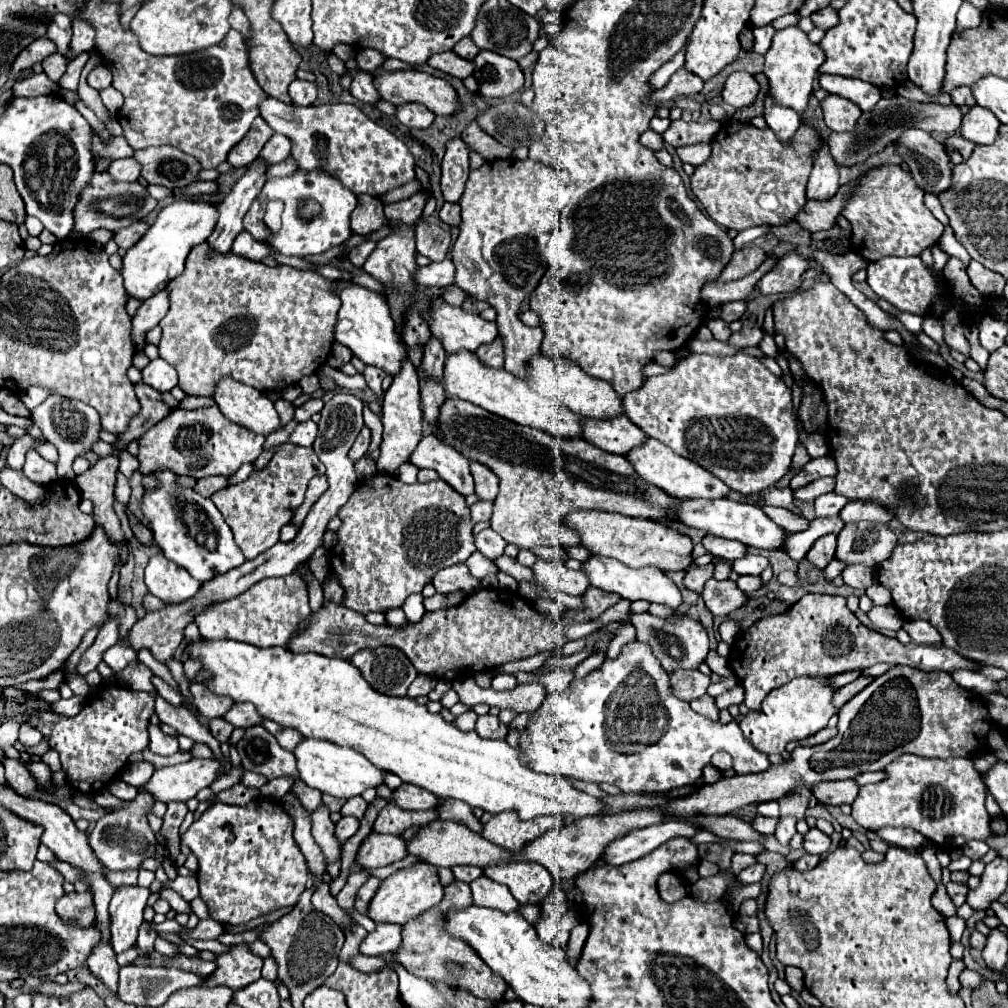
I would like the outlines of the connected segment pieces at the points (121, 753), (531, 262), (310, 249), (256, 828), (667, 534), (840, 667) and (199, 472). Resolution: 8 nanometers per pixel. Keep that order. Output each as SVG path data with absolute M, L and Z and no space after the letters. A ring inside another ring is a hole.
M104 686L98 694L90 696L86 706L74 718L62 718L46 710L46 702L26 700L24 704L16 704L14 698L24 696L16 688L4 690L6 698L6 714L20 716L28 708L42 708L38 716L30 716L30 724L34 724L48 740L50 748L60 754L62 770L68 776L72 788L82 794L88 794L88 788L104 788L112 778L116 778L118 768L124 768L128 756L134 752L142 752L148 746L148 724L154 714L154 696L148 692L136 692L126 686Z
M530 158L484 162L482 168L470 172L460 206L460 236L452 248L456 284L496 308L496 324L504 344L504 368L528 382L526 366L540 350L542 329L526 326L518 320L514 314L514 296L534 292L546 272L542 246L556 230L558 212L564 208L560 176Z
M296 170L290 176L284 178L270 178L264 184L264 190L260 192L260 196L252 202L250 210L246 212L244 218L244 230L258 242L266 242L274 252L286 254L286 256L310 256L310 254L318 254L318 252L326 252L332 246L340 246L344 240L350 238L352 230L350 230L350 214L356 208L356 194L352 194L352 190L346 190L342 186L342 182L338 182L338 178L334 178L332 174L326 174L322 170L318 172L304 172L304 170ZM302 198L314 198L320 202L322 212L320 216L316 216L310 222L302 222L298 218L298 202ZM270 200L282 200L284 210L282 210L282 228L276 234L270 234L270 230L266 228L262 216L264 216L264 206Z
M264 798L246 806L216 802L186 830L182 844L198 858L196 878L210 918L240 926L276 908L298 902L308 882L308 868L292 832L292 816L280 804Z
M578 510L566 518L566 526L580 534L582 546L586 546L592 554L616 558L632 568L656 566L664 572L676 572L686 570L692 564L692 540L678 530L666 528L658 522L628 518L622 514L610 514L600 510Z
M806 594L784 614L762 618L746 630L730 650L730 666L744 686L744 704L750 710L760 710L762 700L774 690L798 676L836 676L856 668L868 668L878 662L912 666L918 670L978 670L980 664L962 658L944 644L902 646L896 638L882 636L866 628L848 608L842 596Z
M216 406L196 410L176 408L138 440L140 472L154 474L158 470L174 470L178 476L192 476L196 480L206 476L232 476L242 464L254 462L260 456L264 440L262 434L254 434L226 420Z

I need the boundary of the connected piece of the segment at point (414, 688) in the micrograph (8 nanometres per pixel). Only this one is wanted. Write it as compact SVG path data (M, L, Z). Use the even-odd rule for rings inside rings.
M418 674L418 678L410 684L410 688L408 688L408 694L406 694L406 696L410 696L410 698L424 696L424 694L428 694L430 690L434 690L434 686L436 686L436 680L434 680L432 676Z

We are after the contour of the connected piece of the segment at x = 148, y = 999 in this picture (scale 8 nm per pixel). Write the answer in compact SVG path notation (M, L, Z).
M126 966L120 968L118 972L118 1000L128 1002L128 1004L140 1004L140 1006L162 1006L170 994L182 990L182 988L192 988L204 984L204 978L194 972L178 970L178 968L166 968L166 966Z

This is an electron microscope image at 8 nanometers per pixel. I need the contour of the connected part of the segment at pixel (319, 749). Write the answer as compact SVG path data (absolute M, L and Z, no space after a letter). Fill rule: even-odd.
M304 738L296 750L294 756L298 760L298 772L300 778L310 786L320 790L322 794L330 794L336 798L354 798L362 796L364 790L368 788L378 788L384 784L384 774L380 768L376 768L370 760L366 760L362 754L356 750L326 742L326 740L314 740L314 738Z

